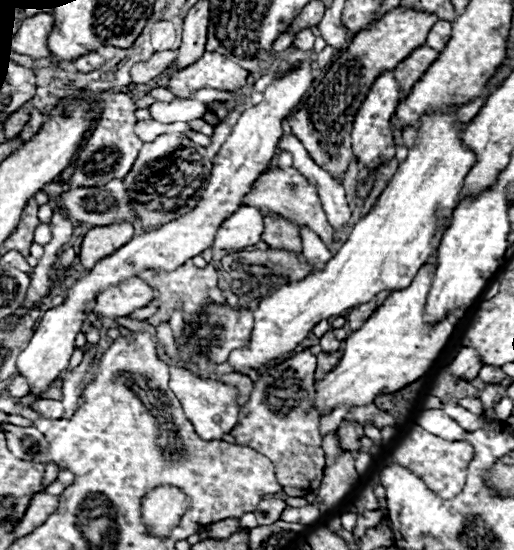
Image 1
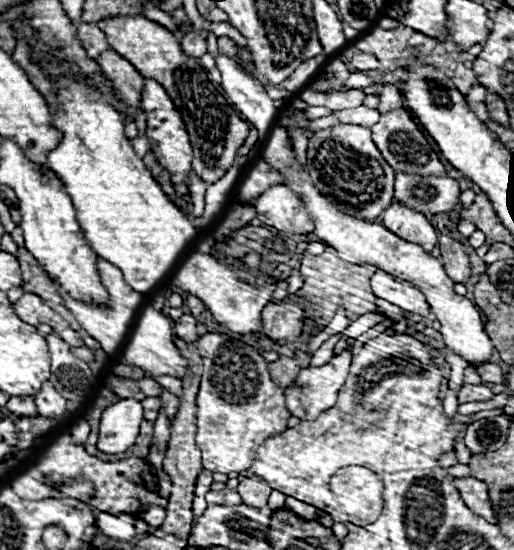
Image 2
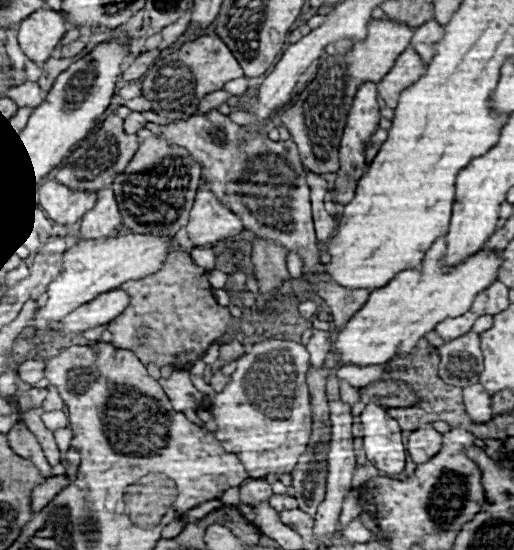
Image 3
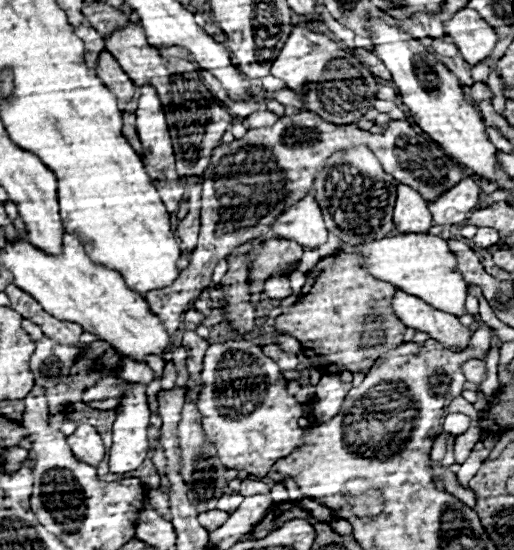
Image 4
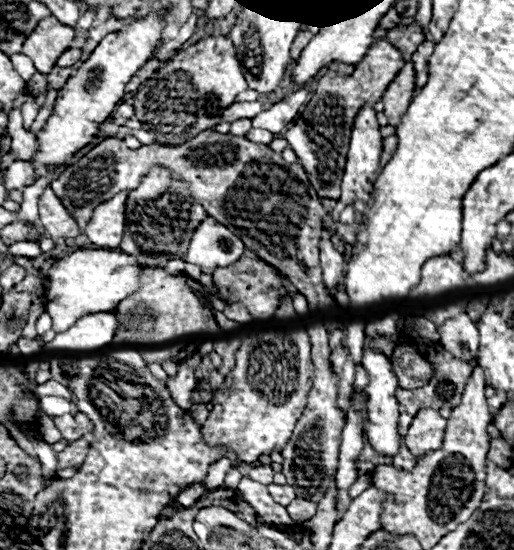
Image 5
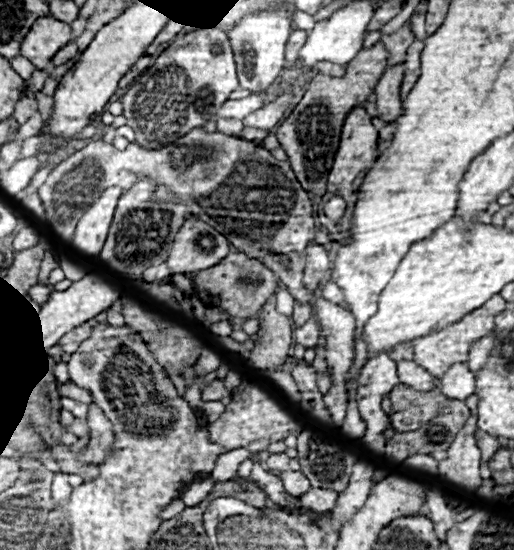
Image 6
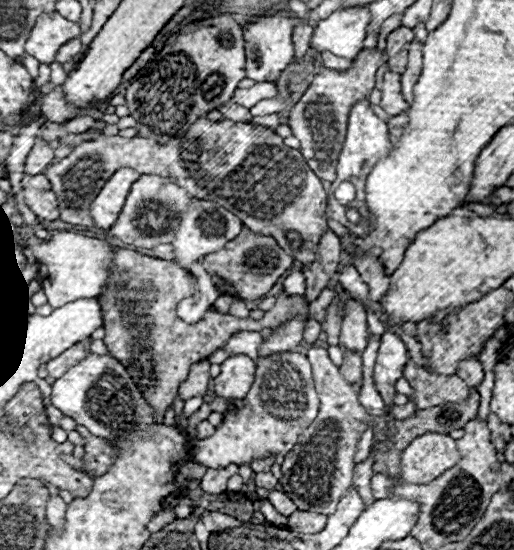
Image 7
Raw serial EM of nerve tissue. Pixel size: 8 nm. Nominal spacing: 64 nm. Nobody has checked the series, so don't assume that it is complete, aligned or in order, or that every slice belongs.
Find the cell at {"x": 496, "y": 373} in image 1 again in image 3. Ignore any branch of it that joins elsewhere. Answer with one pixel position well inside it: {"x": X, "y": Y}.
{"x": 506, "y": 402}

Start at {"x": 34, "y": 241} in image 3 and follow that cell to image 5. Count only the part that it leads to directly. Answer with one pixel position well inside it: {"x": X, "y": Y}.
{"x": 30, "y": 250}

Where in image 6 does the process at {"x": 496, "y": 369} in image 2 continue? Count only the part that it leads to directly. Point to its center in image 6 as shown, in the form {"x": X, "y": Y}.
{"x": 73, "y": 341}

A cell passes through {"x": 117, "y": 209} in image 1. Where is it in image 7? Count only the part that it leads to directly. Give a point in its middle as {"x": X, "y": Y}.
{"x": 38, "y": 196}

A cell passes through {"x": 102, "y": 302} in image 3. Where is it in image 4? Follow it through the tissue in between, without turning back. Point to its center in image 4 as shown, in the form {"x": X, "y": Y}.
{"x": 445, "y": 329}

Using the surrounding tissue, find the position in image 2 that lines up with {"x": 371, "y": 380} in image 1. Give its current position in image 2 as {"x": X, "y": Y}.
{"x": 144, "y": 356}

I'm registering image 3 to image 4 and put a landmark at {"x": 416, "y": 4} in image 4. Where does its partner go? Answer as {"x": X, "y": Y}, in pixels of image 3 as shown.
{"x": 97, "y": 4}

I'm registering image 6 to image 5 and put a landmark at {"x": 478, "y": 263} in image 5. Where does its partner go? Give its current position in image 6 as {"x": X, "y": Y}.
{"x": 469, "y": 244}

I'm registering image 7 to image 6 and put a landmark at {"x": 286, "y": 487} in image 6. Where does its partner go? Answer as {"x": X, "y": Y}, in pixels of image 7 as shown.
{"x": 273, "y": 508}

